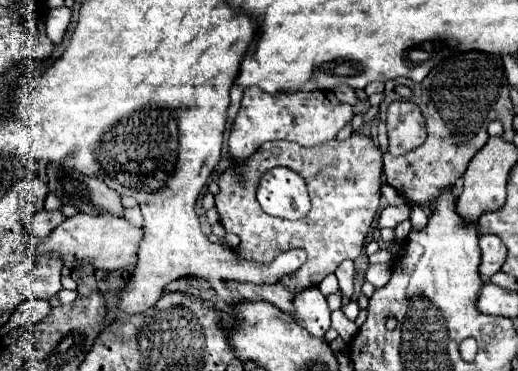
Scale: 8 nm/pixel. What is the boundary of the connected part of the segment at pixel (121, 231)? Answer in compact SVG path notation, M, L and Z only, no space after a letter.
M76 214L72 218L66 218L60 226L56 226L50 232L50 236L44 238L44 242L32 244L28 250L34 254L58 254L64 266L68 268L92 264L98 270L124 270L128 266L134 266L140 240L142 240L142 230L134 228L124 218L110 214L102 214L102 216Z

